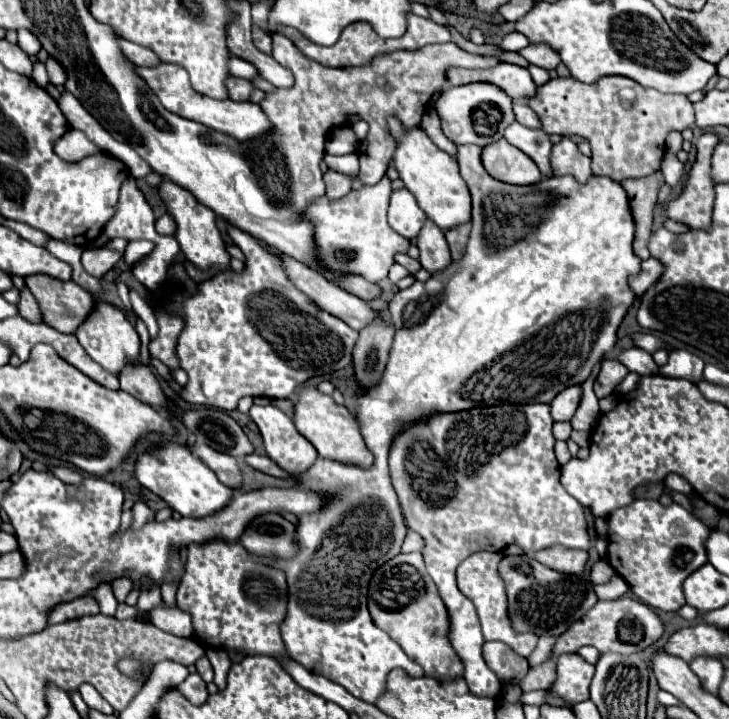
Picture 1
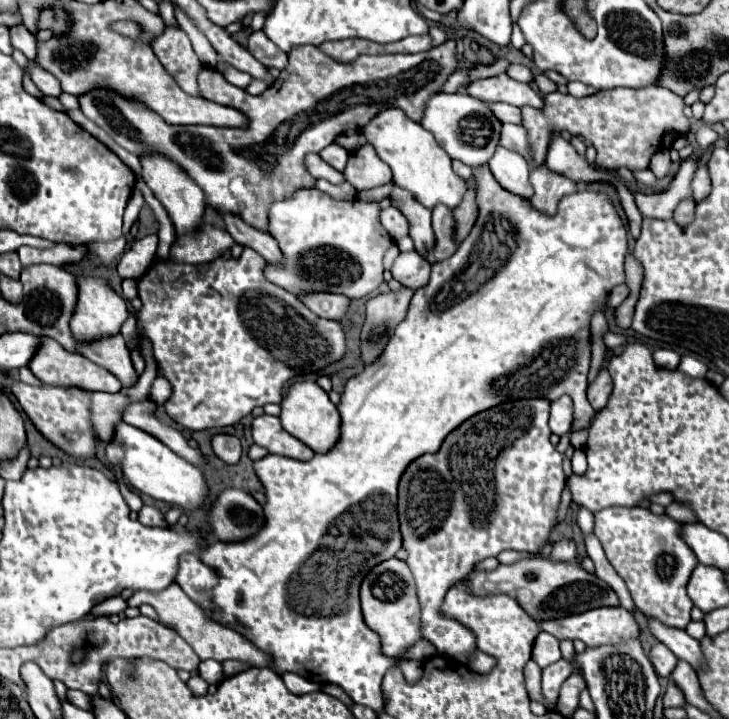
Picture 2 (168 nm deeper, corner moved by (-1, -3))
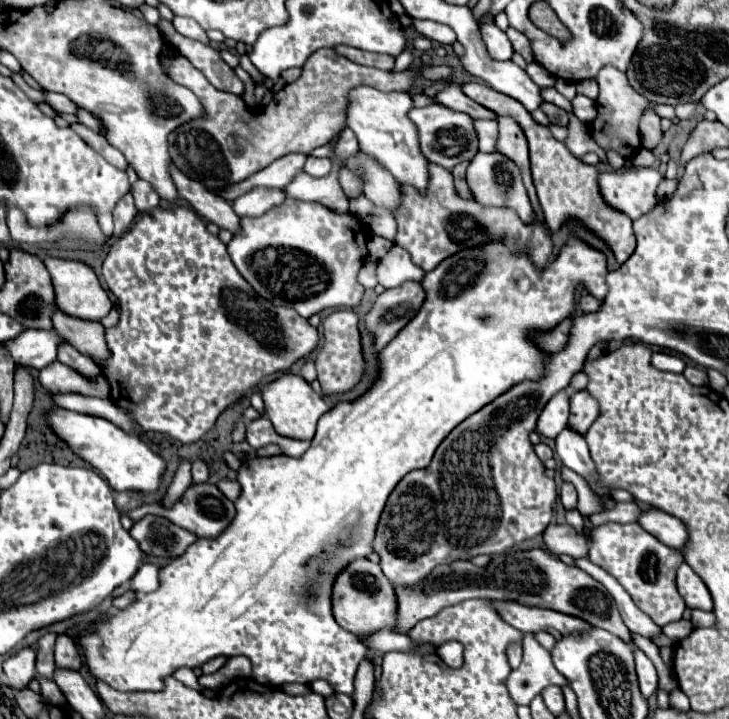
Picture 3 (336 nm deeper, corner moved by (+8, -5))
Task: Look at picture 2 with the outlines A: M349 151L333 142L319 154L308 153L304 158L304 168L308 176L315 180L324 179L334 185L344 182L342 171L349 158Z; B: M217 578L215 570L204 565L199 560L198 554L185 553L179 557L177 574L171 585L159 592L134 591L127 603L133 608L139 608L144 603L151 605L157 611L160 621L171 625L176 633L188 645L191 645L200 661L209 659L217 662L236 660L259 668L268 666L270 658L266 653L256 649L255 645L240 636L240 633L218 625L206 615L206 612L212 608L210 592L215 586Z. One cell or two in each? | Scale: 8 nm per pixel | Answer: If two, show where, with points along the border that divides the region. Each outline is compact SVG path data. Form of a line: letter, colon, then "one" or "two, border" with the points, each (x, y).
A: two, border (319, 154), (331, 167), (341, 172)
B: two, border (173, 582), (190, 598), (206, 611)

